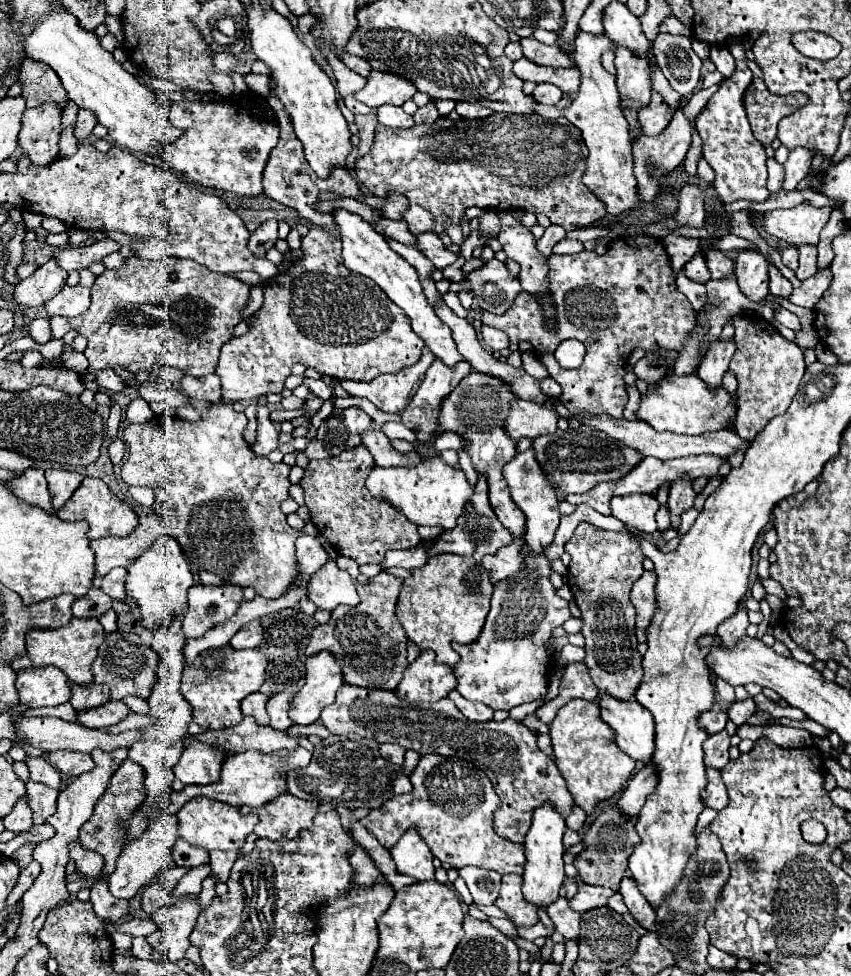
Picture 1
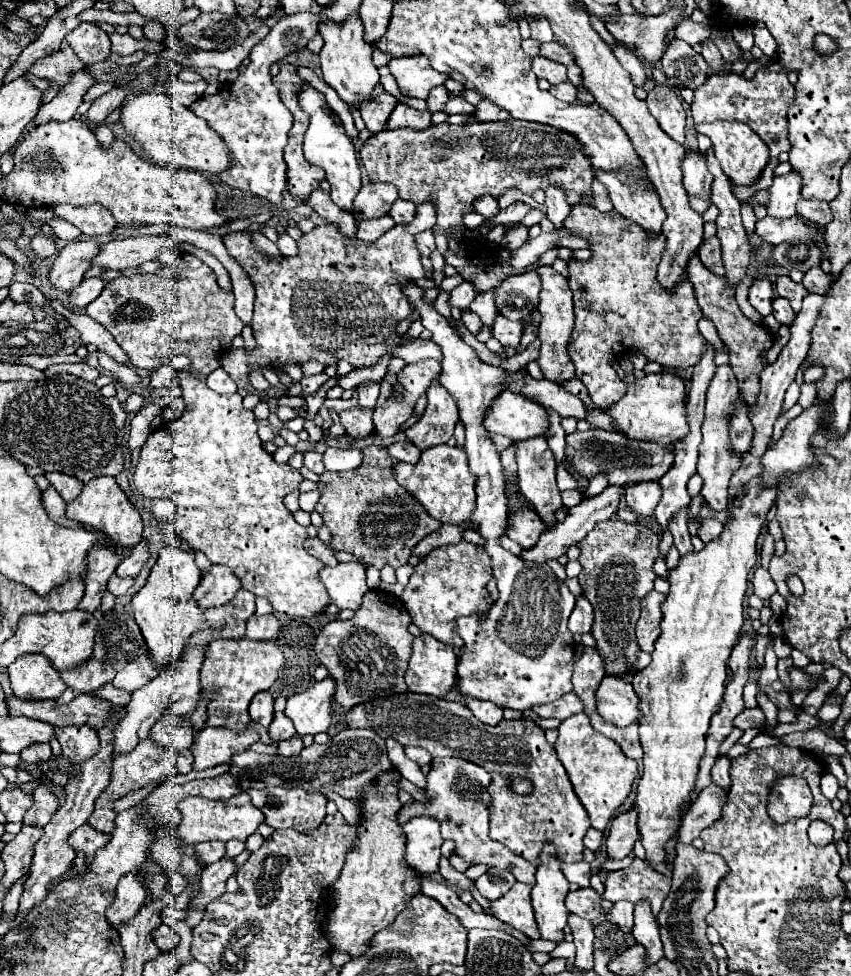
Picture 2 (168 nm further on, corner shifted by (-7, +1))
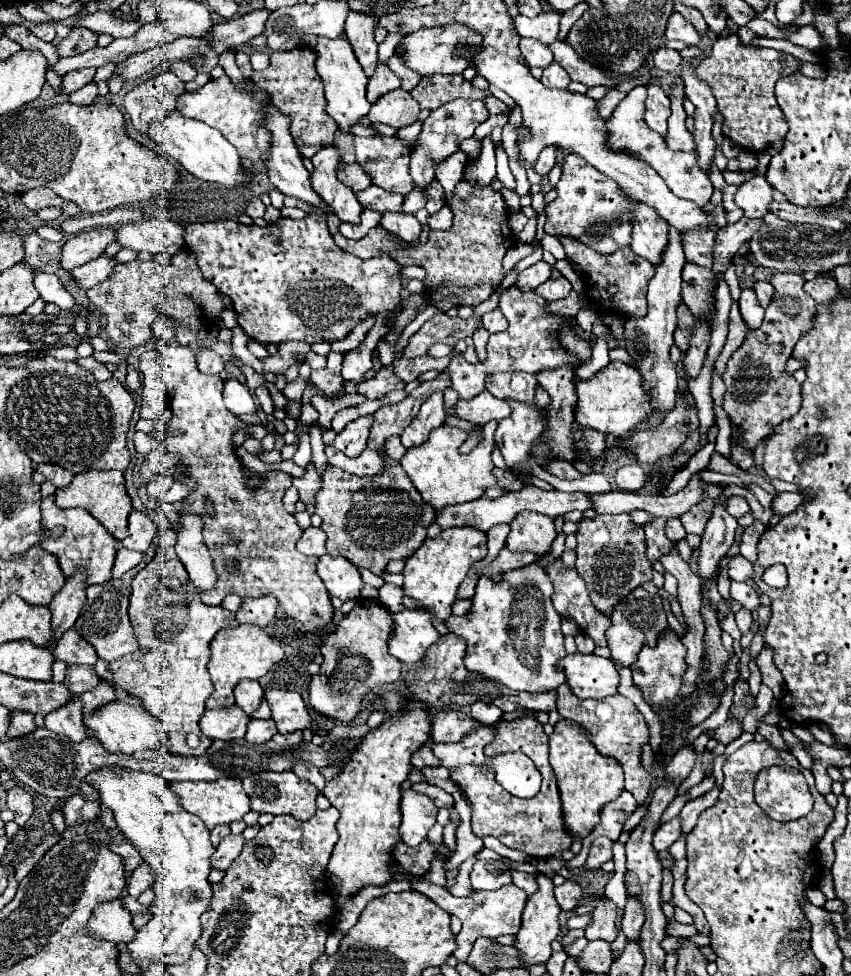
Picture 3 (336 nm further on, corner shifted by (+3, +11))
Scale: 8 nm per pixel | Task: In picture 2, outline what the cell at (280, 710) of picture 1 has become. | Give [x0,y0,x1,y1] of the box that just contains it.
[267,712,295,742]

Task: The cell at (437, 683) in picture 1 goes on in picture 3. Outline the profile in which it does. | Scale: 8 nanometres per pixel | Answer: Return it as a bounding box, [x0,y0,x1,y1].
[389,610,439,664]

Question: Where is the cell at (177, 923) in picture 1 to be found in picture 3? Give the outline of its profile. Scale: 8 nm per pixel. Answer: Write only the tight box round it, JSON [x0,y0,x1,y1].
[211,834,245,870]

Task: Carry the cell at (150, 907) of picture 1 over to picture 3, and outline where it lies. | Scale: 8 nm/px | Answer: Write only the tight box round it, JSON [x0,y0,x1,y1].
[111,842,143,874]

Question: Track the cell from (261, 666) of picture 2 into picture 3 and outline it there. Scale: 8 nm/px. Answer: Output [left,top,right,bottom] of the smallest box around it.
[205,624,283,710]

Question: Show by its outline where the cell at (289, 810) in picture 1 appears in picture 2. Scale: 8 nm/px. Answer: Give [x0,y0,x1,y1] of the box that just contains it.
[247,788,327,832]

